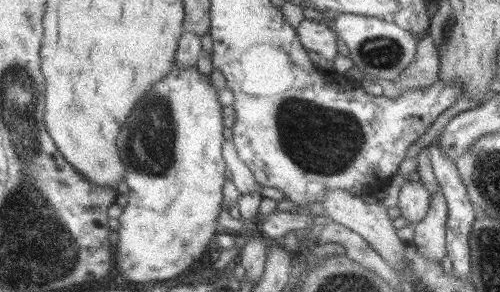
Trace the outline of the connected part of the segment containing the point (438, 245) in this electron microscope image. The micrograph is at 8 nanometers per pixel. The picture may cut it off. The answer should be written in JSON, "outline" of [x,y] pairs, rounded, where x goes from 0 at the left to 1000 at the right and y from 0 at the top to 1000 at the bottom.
{"outline":[[[872,647],[862,661],[860,699],[850,740],[824,774],[828,788],[822,839],[834,873],[880,901],[892,873],[890,767],[894,712],[890,678]]]}

